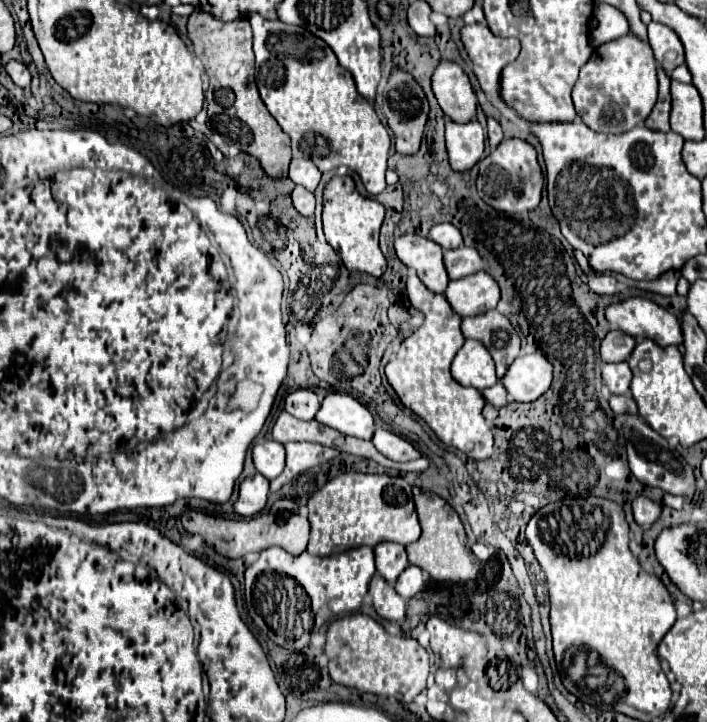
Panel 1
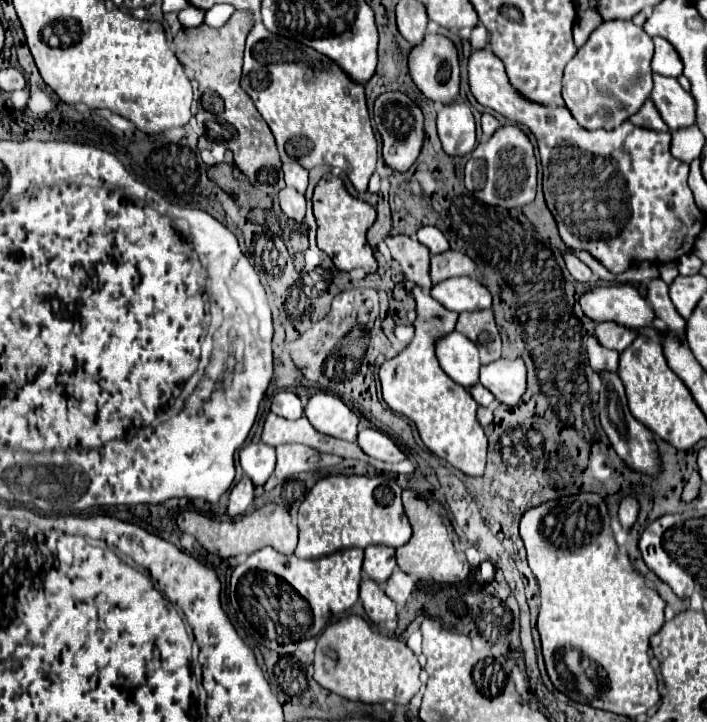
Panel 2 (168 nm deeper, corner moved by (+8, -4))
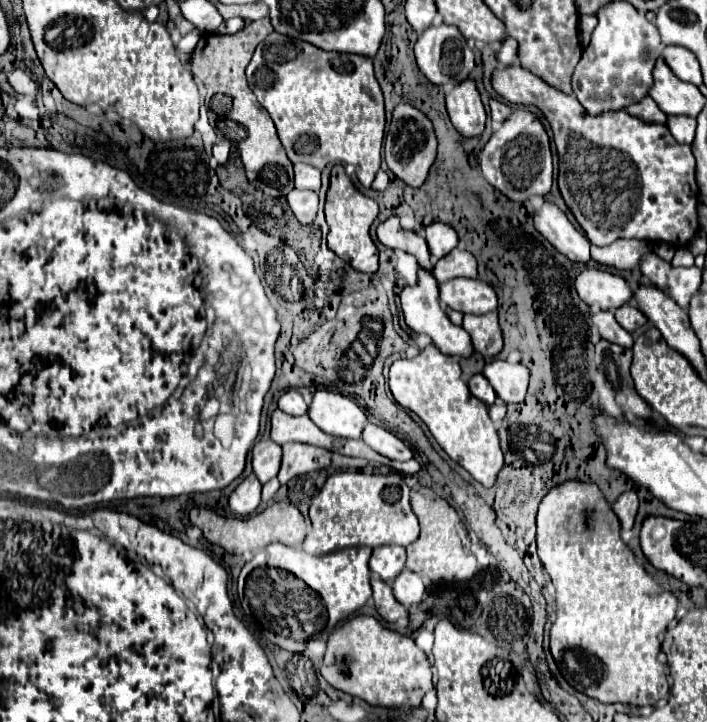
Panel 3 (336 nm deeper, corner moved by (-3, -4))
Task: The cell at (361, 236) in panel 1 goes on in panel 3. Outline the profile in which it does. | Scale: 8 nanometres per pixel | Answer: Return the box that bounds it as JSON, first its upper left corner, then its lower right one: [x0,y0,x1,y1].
[325,164,379,274]

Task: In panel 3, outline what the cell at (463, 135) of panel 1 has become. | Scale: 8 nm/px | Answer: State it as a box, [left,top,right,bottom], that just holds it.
[445,78,485,136]

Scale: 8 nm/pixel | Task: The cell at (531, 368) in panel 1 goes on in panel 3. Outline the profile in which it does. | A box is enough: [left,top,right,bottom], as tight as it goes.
[483,358,529,404]

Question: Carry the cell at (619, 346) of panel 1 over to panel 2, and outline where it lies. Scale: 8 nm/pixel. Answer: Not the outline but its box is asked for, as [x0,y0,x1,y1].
[596,322,638,354]

